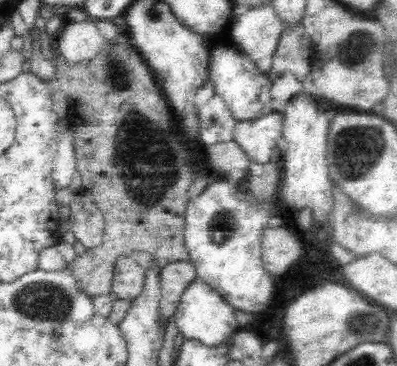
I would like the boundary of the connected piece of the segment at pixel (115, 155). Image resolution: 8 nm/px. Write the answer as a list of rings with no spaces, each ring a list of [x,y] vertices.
[[[127,29],[116,39],[105,40],[98,55],[70,64],[62,55],[54,61],[53,88],[66,95],[70,110],[66,119],[73,129],[74,156],[80,172],[81,193],[89,193],[105,219],[102,243],[73,259],[67,269],[72,272],[78,289],[90,296],[111,292],[115,259],[122,254],[145,251],[163,262],[188,260],[183,234],[185,213],[190,198],[189,187],[198,175],[191,150],[187,149],[173,127],[172,113],[144,59],[131,43]]]

